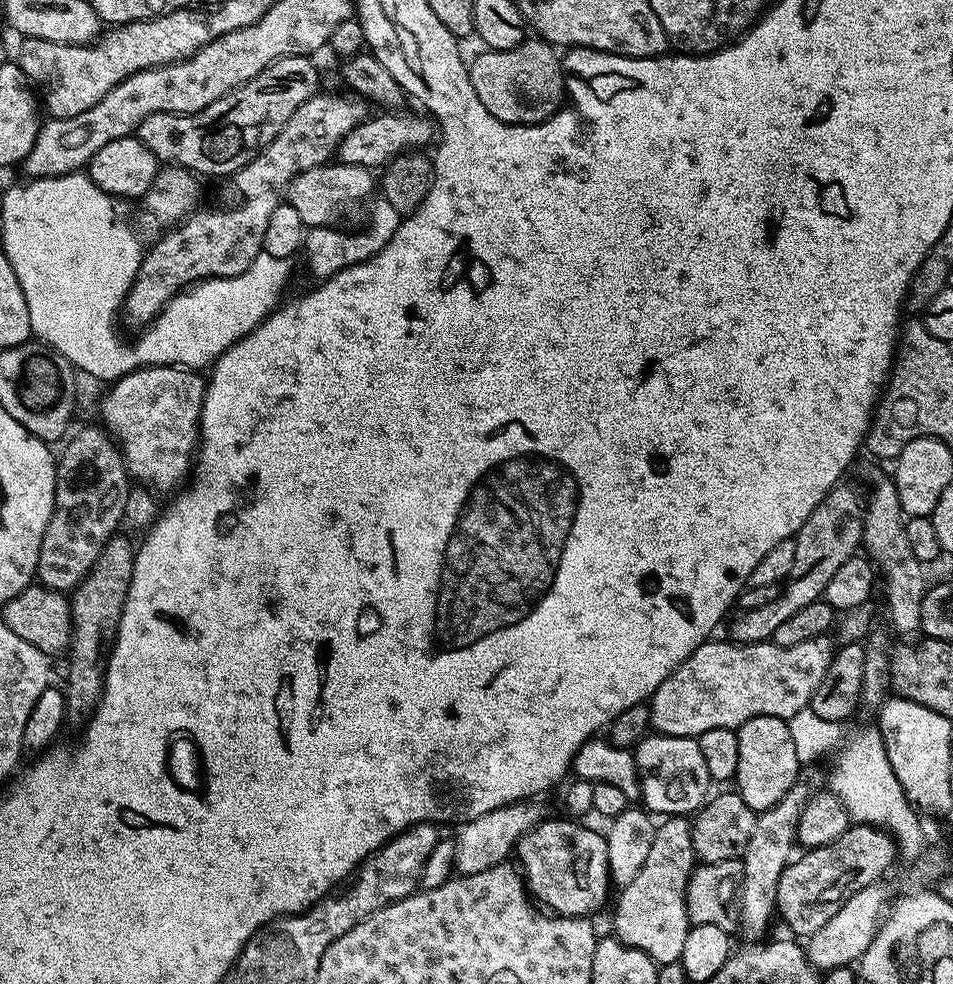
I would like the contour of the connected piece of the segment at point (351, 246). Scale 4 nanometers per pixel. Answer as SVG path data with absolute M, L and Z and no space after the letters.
M383 196L375 197L371 204L366 231L348 232L338 230L336 226L331 225L308 228L305 231L302 252L303 255L306 254L306 260L316 276L315 279L325 280L342 269L361 264L363 261L369 260L370 257L376 256L388 244L390 238L393 237L394 231L400 225L402 217Z

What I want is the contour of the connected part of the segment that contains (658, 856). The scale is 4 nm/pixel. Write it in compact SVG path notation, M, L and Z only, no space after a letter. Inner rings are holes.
M687 815L670 816L663 823L656 829L650 854L646 854L646 862L642 862L642 870L638 870L634 882L619 891L616 913L612 916L616 939L642 950L657 965L680 962L682 958L682 946L690 927L686 889L692 869L698 864L692 841L692 820Z

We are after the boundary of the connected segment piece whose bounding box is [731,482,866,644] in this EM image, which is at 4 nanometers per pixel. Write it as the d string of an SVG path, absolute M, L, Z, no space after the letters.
M841 482L828 492L794 537L797 549L793 569L786 579L786 590L781 591L774 602L766 602L766 606L758 606L749 612L741 611L740 617L732 624L731 639L738 644L762 644L771 641L774 630L778 630L778 626L782 626L786 618L798 614L798 610L806 610L806 606L821 599L826 585L841 568L842 562L861 551L865 511L865 501L848 482Z

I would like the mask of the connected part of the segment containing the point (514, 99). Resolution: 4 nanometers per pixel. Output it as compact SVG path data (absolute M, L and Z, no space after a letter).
M526 38L510 50L480 50L468 64L474 94L503 124L541 124L561 111L566 100L564 69L557 49L547 40Z

